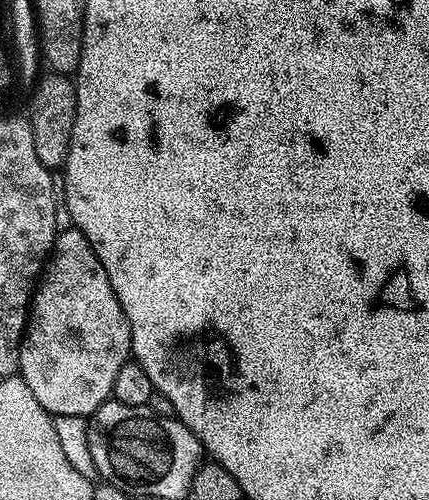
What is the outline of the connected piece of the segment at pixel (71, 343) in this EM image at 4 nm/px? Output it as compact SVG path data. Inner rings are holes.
M62 228L53 239L53 251L43 266L31 298L25 336L21 338L21 354L17 360L20 377L54 418L88 419L104 401L112 398L115 374L125 361L130 360L132 347L123 307L119 307L119 299L115 299L115 291L111 291L111 279L107 279L99 255L95 255L91 243L87 243L78 229Z

